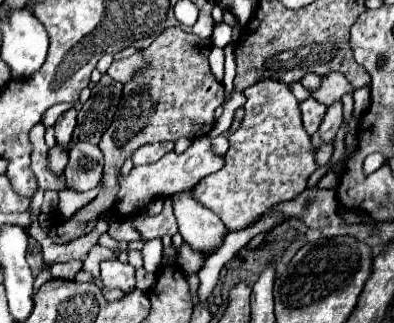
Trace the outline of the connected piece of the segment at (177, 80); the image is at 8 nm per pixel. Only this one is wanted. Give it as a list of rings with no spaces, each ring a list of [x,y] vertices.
[[[166,28],[148,48],[140,54],[146,68],[136,72],[122,90],[122,100],[118,104],[116,116],[110,128],[100,140],[100,150],[104,154],[104,188],[88,206],[76,212],[74,218],[50,228],[54,242],[64,244],[78,236],[88,234],[96,222],[112,208],[118,190],[118,174],[128,156],[144,144],[178,140],[178,138],[202,138],[214,126],[214,110],[226,100],[224,86],[216,82],[208,66],[208,54],[212,50],[212,40],[200,40],[182,28]]]

